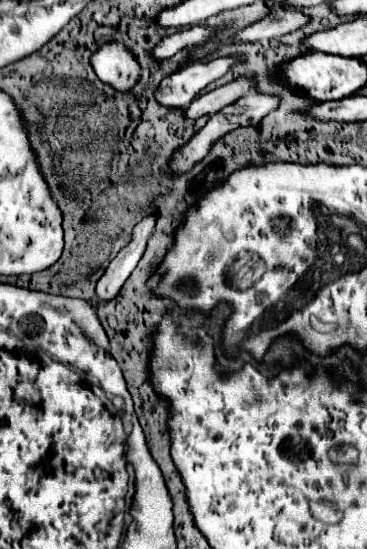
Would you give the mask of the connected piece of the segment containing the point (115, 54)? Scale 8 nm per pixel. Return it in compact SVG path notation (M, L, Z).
M107 41L91 55L95 75L119 93L129 93L141 79L141 65L135 53L119 41Z

